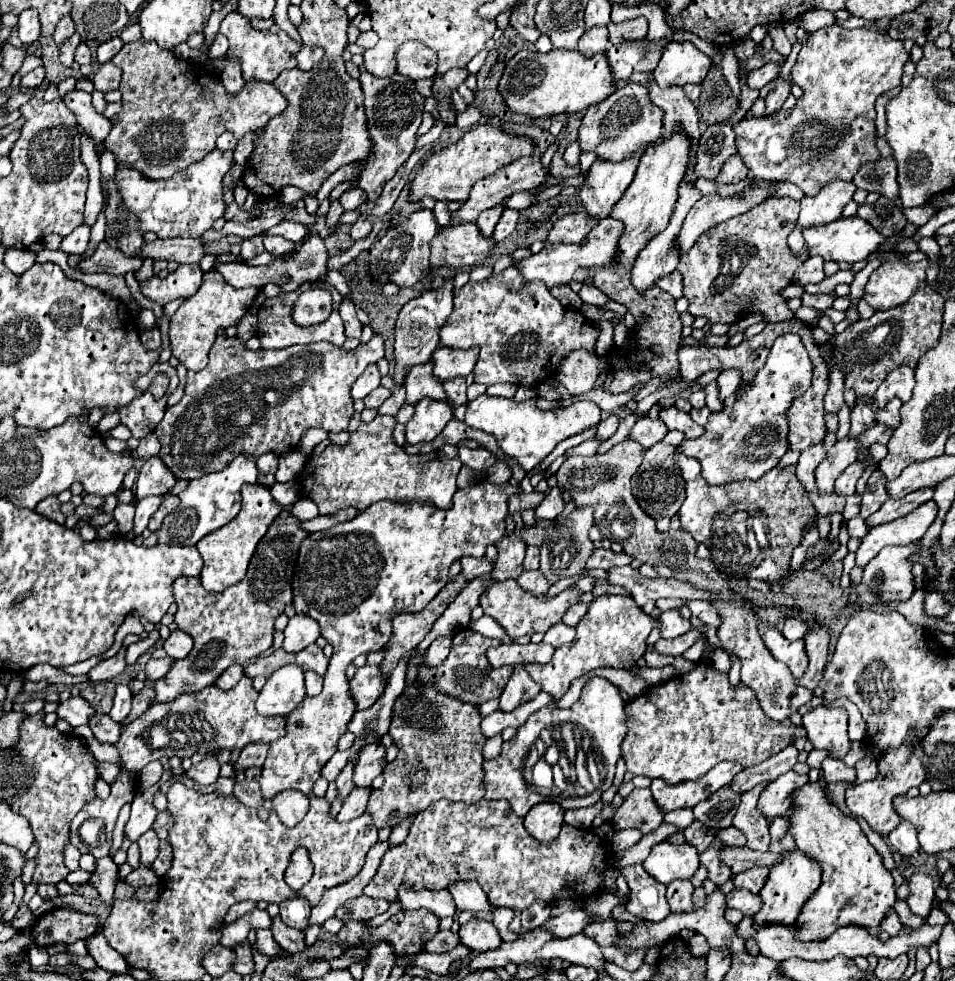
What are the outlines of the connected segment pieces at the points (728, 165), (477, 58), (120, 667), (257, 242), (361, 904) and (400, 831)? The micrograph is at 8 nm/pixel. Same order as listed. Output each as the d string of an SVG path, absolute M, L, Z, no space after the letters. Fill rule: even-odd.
M733 156L723 164L721 174L717 176L717 184L739 184L747 176L749 176L749 168L745 168L741 156Z
M483 49L477 55L475 55L466 66L467 71L469 72L468 75L477 74L482 65L484 64L487 56L488 51L486 49Z
M121 648L117 652L117 656L109 658L109 660L101 660L95 668L91 668L89 672L89 682L103 682L103 680L111 680L117 674L121 674L125 670L125 648Z
M257 234L257 236L251 236L251 238L247 238L243 244L241 244L241 258L243 260L249 260L249 258L255 258L255 256L259 256L261 252L265 252L265 248L263 248L263 236L265 234Z
M359 896L353 898L349 902L345 902L339 910L337 910L337 918L339 920L371 920L379 914L383 914L389 908L389 902L385 900L375 900L375 898L367 898L367 896Z
M409 814L409 816L405 816L405 818L393 828L393 832L391 832L391 836L389 836L391 846L395 846L395 844L399 844L399 842L403 842L403 840L407 838L407 830L411 828L415 816L417 816L417 814Z

